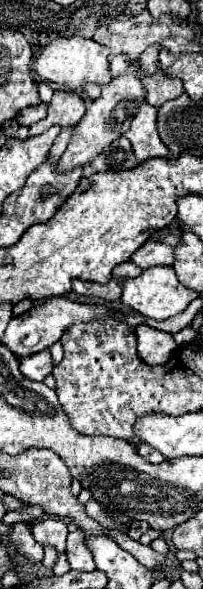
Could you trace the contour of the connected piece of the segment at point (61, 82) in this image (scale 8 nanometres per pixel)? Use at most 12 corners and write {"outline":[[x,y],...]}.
{"outline":[[55,39],[33,69],[77,91],[111,81],[109,49],[93,39]]}

